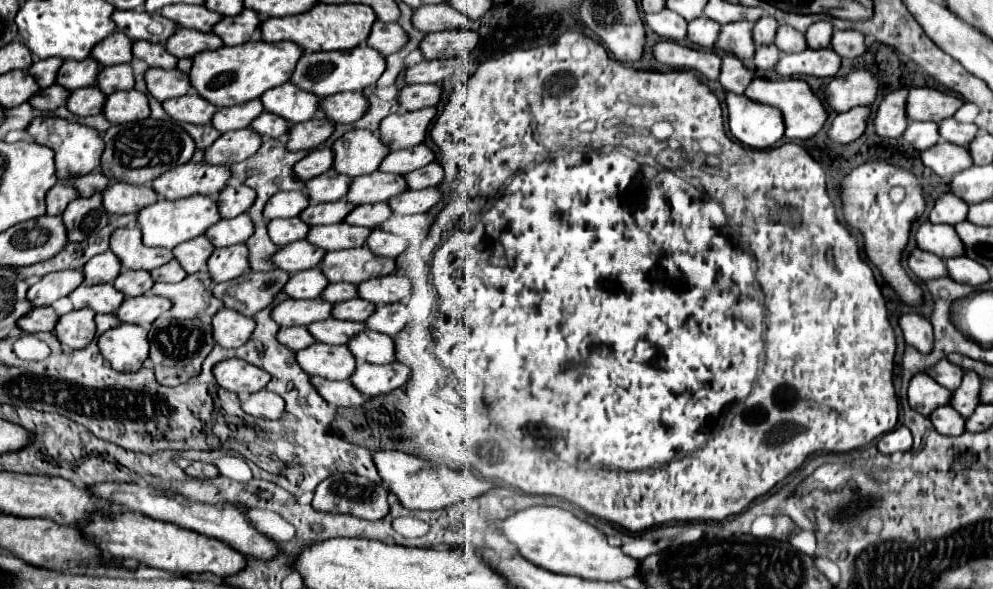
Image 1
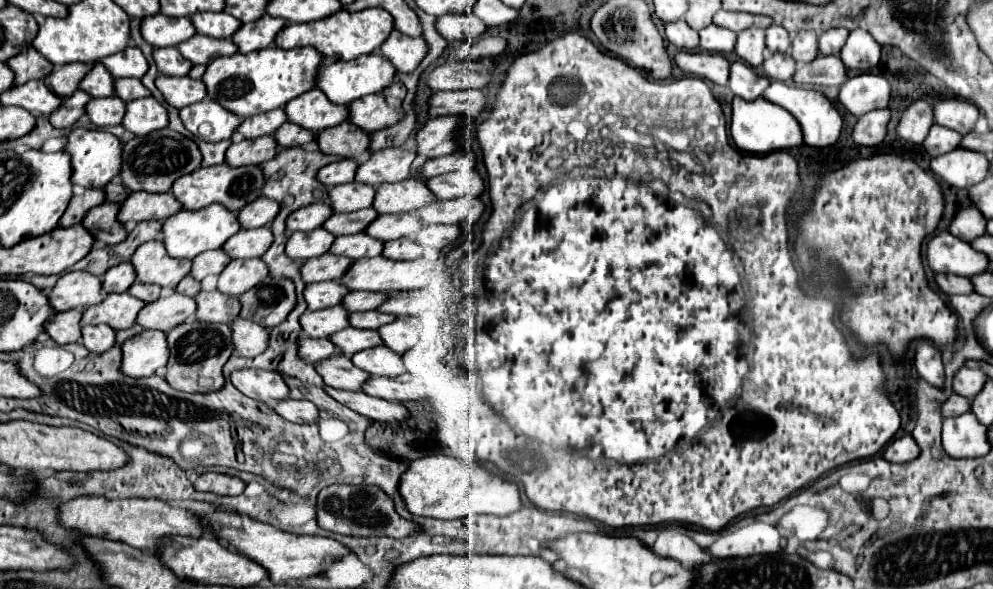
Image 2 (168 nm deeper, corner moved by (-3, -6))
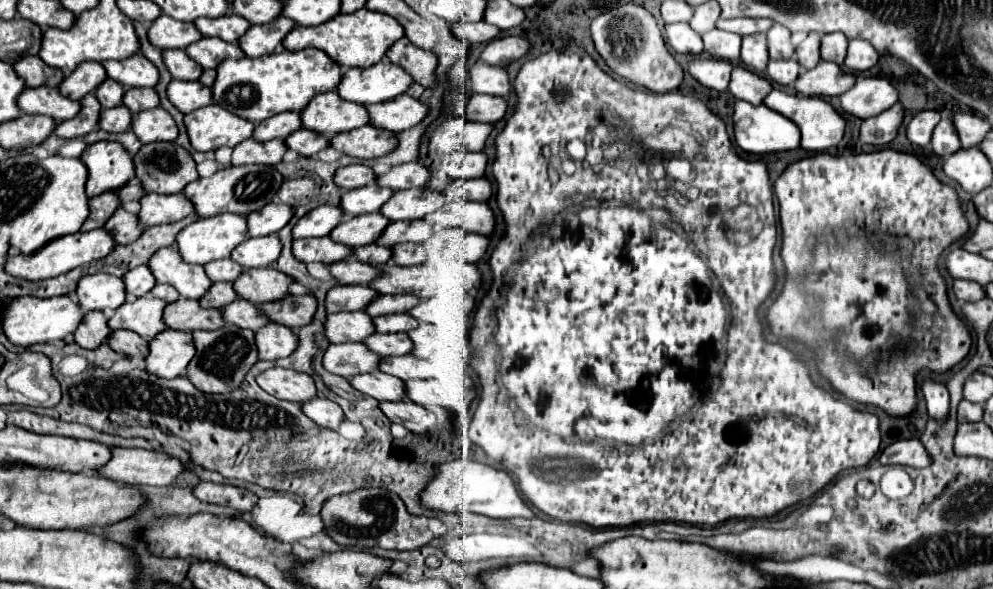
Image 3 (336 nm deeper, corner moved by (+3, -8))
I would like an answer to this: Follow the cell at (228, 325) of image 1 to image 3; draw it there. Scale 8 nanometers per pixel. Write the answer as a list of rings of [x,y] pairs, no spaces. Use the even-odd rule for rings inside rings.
[[[266,324],[264,328],[256,330],[256,336],[260,360],[280,360],[294,354],[298,348],[298,336],[292,332],[292,328],[282,324]]]

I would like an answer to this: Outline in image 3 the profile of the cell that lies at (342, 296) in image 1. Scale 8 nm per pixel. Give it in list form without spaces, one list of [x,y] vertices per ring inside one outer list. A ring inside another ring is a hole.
[[[386,294],[386,296],[378,296],[378,300],[374,300],[374,304],[370,304],[370,308],[366,308],[366,312],[370,316],[398,314],[398,312],[412,310],[418,302],[420,302],[420,298],[412,296],[412,294],[394,294],[394,296]]]

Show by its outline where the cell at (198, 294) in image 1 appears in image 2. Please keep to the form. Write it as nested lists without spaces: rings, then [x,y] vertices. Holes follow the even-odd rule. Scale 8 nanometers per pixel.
[[[200,290],[196,296],[196,320],[200,322],[226,322],[230,324],[232,318],[238,318],[240,302],[228,294],[220,294],[220,290],[204,292]]]

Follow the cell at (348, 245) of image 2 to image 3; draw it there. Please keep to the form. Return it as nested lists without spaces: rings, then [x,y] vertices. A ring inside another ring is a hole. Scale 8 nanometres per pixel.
[[[370,244],[370,246],[356,248],[354,254],[356,254],[358,260],[364,260],[368,264],[386,264],[392,258],[392,248],[378,246],[378,244]]]

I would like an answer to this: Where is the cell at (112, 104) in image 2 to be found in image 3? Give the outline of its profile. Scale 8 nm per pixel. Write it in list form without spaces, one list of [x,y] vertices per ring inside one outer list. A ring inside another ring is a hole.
[[[126,106],[110,108],[102,112],[100,128],[106,132],[126,132],[132,126],[132,114]]]

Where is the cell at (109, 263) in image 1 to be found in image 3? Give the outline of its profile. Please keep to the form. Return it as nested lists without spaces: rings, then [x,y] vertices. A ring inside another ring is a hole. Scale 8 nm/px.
[[[146,266],[132,268],[124,276],[124,280],[126,280],[126,292],[128,292],[130,300],[138,300],[138,298],[146,296],[158,284],[156,278],[154,278],[154,274],[152,274],[152,270],[146,268]]]

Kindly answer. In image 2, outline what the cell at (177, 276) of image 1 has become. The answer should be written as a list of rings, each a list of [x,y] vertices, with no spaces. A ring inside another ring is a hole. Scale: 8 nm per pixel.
[[[188,274],[188,276],[184,276],[184,278],[178,282],[176,292],[186,294],[186,296],[194,296],[196,292],[200,292],[200,282],[196,282],[196,280]]]

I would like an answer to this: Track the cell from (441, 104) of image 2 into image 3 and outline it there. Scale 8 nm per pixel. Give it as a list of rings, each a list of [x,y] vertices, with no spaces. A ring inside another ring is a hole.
[[[474,94],[468,102],[468,120],[472,122],[500,122],[508,112],[508,102],[500,96],[488,94]]]

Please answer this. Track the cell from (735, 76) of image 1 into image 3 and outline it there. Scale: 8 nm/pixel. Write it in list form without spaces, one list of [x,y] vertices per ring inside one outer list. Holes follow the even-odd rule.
[[[742,66],[734,68],[732,80],[730,80],[730,92],[734,94],[734,98],[746,100],[752,106],[760,106],[770,90],[772,90],[772,84],[764,76],[758,76]]]

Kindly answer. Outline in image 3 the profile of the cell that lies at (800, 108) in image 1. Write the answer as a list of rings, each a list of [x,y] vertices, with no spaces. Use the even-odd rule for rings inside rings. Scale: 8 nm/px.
[[[772,90],[768,96],[766,96],[766,102],[764,102],[768,108],[776,110],[778,114],[786,116],[788,120],[792,120],[800,132],[802,132],[802,142],[800,146],[808,152],[824,152],[832,146],[836,146],[842,136],[844,136],[844,118],[822,98],[808,98],[808,96],[792,96],[792,94],[786,94],[782,90]]]

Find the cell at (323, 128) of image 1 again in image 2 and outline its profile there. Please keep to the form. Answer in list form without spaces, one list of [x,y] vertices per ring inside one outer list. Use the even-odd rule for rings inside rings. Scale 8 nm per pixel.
[[[346,120],[340,126],[318,132],[316,142],[322,154],[352,158],[368,148],[368,134],[360,130],[356,124],[352,124],[350,120]]]

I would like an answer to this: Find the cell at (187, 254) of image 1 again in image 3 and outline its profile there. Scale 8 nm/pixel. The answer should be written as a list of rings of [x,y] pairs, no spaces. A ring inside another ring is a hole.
[[[214,260],[204,268],[210,272],[210,276],[214,276],[214,282],[234,282],[246,272],[246,268],[236,264],[234,260],[218,260],[218,262]]]

